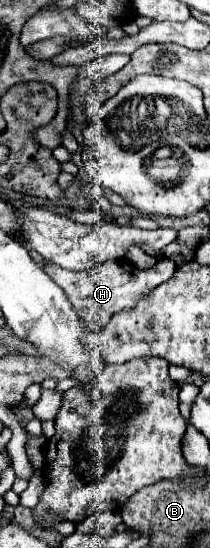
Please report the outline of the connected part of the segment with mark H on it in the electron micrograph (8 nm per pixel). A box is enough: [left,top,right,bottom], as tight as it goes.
[44,258,176,332]

